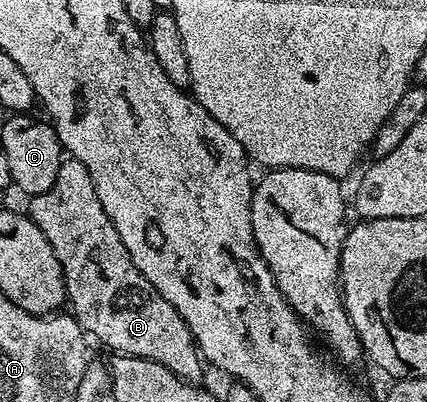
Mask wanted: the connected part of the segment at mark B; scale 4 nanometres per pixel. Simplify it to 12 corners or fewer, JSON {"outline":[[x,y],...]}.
{"outline":[[61,160],[26,212],[70,313],[113,354],[183,381],[206,365],[134,267],[88,168]]}

